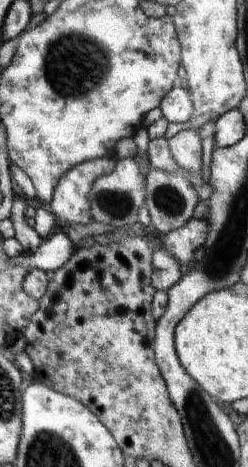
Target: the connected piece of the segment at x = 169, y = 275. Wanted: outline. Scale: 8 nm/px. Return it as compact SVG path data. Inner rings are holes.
M153 242L152 285L155 291L168 290L181 280L181 268L176 260L159 244Z

